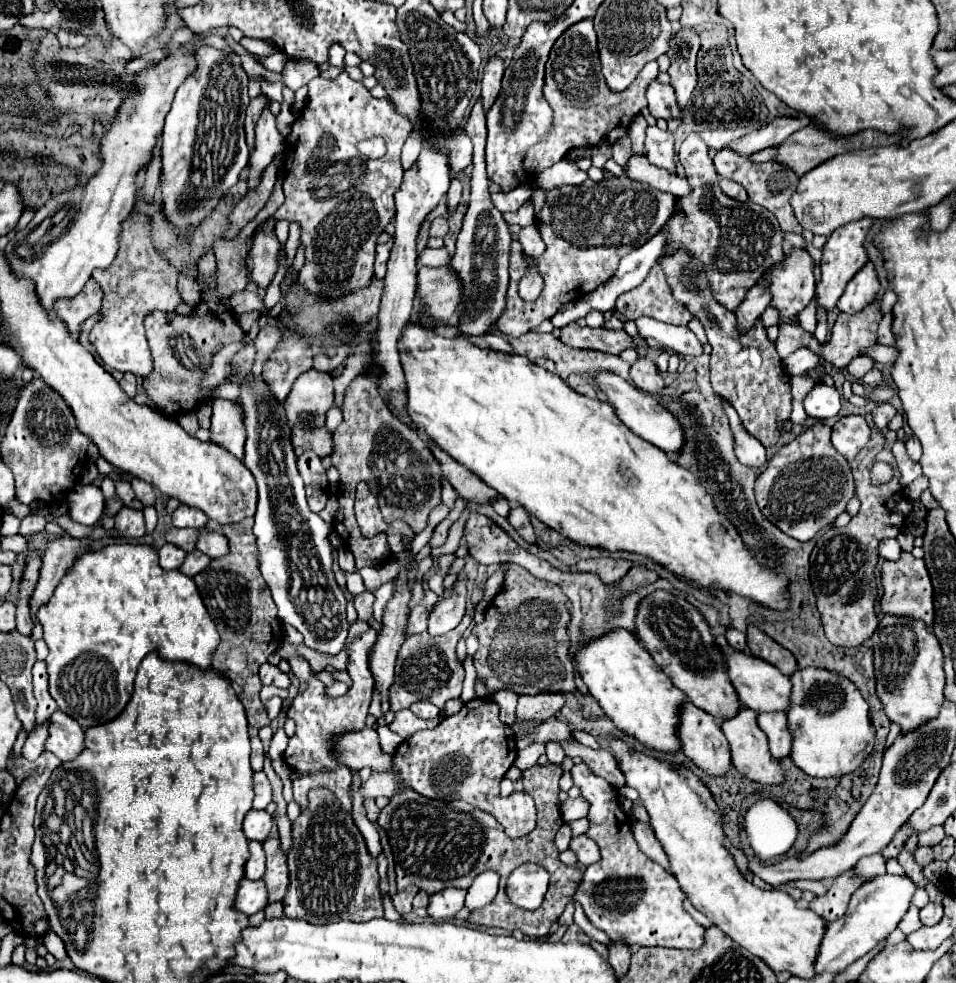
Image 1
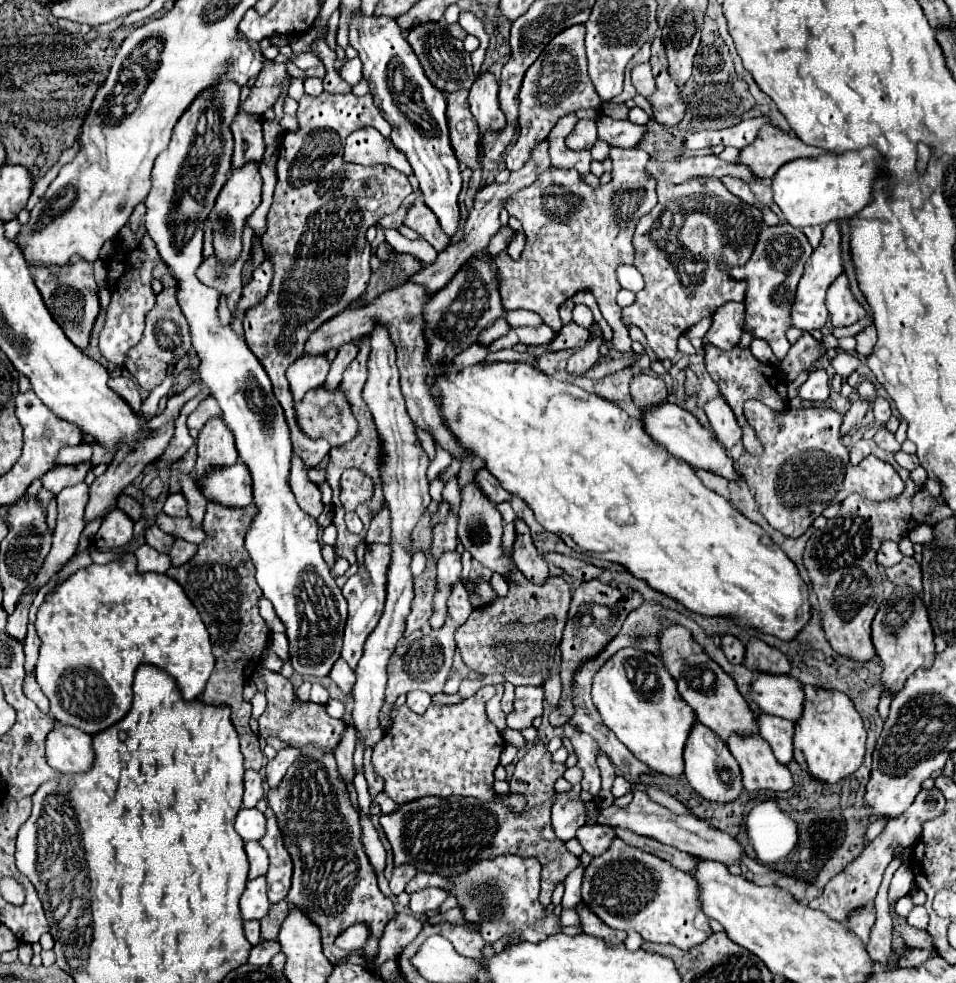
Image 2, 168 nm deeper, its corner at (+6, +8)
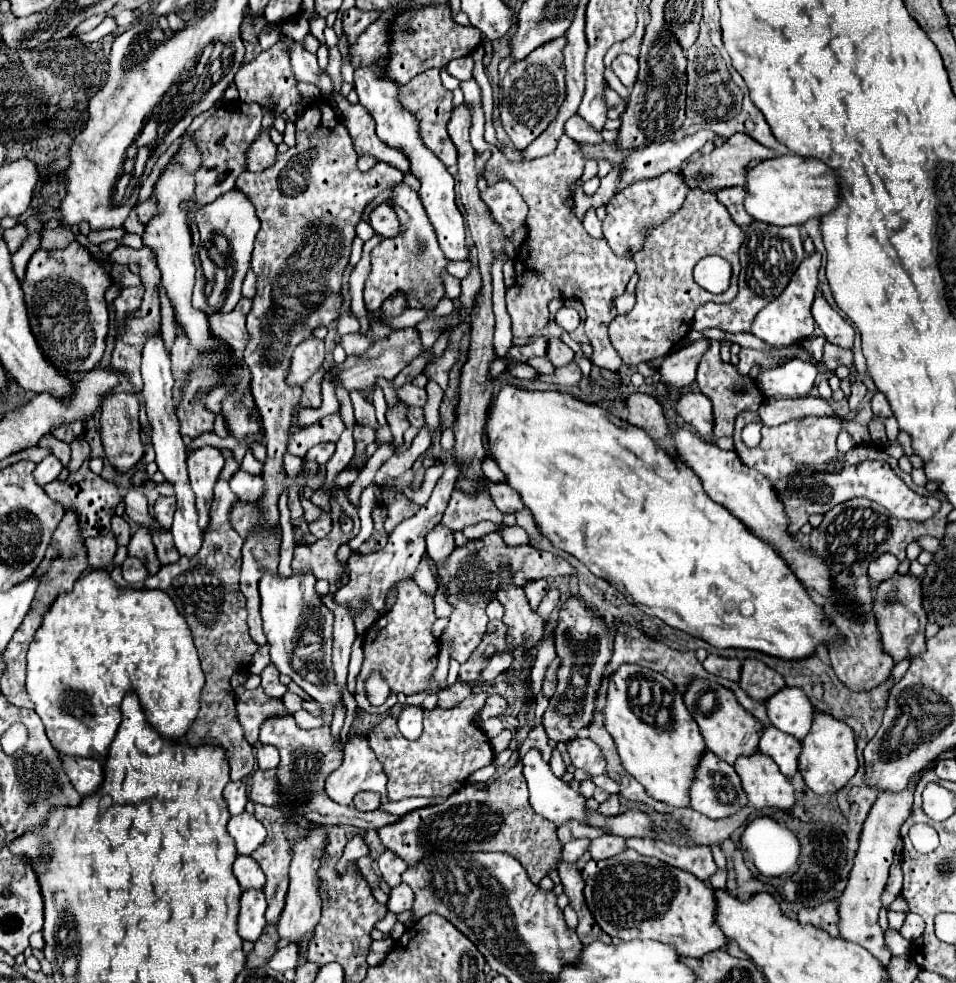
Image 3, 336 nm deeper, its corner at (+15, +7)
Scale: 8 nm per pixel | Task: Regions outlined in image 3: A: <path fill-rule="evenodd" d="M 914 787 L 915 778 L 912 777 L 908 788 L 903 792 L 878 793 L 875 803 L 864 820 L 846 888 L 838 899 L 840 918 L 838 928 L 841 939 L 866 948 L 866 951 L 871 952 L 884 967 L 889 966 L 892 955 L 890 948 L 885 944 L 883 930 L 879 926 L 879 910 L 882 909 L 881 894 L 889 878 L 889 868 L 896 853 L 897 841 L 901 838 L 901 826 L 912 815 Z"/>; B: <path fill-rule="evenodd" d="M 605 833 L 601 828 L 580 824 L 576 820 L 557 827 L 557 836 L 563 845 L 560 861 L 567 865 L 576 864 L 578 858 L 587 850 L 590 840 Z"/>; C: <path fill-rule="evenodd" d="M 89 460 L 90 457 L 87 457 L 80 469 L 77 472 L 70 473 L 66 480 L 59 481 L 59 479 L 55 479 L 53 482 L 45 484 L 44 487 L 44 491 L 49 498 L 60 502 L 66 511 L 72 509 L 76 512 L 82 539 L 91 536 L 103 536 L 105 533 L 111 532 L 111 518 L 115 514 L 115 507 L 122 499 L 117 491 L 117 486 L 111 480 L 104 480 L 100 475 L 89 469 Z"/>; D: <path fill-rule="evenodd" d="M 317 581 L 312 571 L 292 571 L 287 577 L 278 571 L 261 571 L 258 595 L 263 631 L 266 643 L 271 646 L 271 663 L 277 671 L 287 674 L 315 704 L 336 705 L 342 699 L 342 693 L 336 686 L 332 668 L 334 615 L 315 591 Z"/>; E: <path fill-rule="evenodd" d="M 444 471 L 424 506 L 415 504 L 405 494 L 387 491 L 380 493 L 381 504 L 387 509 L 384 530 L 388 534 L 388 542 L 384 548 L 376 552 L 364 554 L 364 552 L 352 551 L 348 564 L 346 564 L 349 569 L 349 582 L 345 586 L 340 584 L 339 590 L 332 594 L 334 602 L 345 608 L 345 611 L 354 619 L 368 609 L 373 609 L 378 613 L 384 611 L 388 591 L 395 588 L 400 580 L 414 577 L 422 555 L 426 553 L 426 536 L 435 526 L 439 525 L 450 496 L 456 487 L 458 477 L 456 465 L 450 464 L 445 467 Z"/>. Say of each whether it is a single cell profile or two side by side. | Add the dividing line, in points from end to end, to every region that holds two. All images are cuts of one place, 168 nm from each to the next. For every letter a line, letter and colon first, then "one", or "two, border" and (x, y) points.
A: one
B: two, border (589, 840), (586, 837), (580, 837), (567, 841), (563, 845)
C: one
D: one
E: two, border (421, 506), (412, 515), (406, 517), (389, 535)

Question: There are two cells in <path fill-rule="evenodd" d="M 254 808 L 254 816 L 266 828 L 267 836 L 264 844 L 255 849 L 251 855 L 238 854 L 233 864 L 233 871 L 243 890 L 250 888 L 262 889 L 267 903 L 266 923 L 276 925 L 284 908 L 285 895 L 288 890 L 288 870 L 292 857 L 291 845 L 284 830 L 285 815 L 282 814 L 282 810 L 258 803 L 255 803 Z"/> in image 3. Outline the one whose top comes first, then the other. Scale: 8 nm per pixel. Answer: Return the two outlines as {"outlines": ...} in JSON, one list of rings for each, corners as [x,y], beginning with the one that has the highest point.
{"outlines":[[[[255,803],[254,808],[254,816],[261,822],[262,826],[266,828],[267,836],[264,840],[264,844],[261,844],[261,846],[255,849],[254,852],[251,853],[251,856],[258,862],[259,866],[261,866],[266,879],[262,889],[267,903],[267,909],[265,911],[266,923],[276,925],[284,908],[285,895],[288,890],[288,870],[292,857],[291,845],[284,830],[285,815],[282,814],[282,810],[258,803]]],[[[238,854],[233,864],[233,871],[243,890],[263,889],[266,881],[265,875],[261,866],[251,855]]]]}

